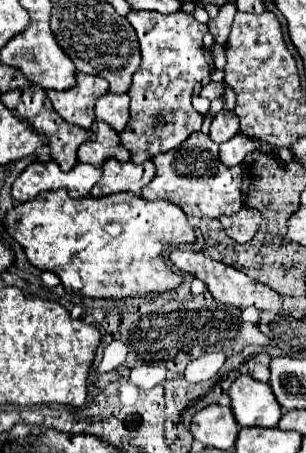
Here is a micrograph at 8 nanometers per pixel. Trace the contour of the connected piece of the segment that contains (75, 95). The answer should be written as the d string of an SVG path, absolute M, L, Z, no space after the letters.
M78 74L78 84L70 90L46 90L54 110L70 124L90 128L96 120L94 104L100 96L108 94L108 80L100 76Z

